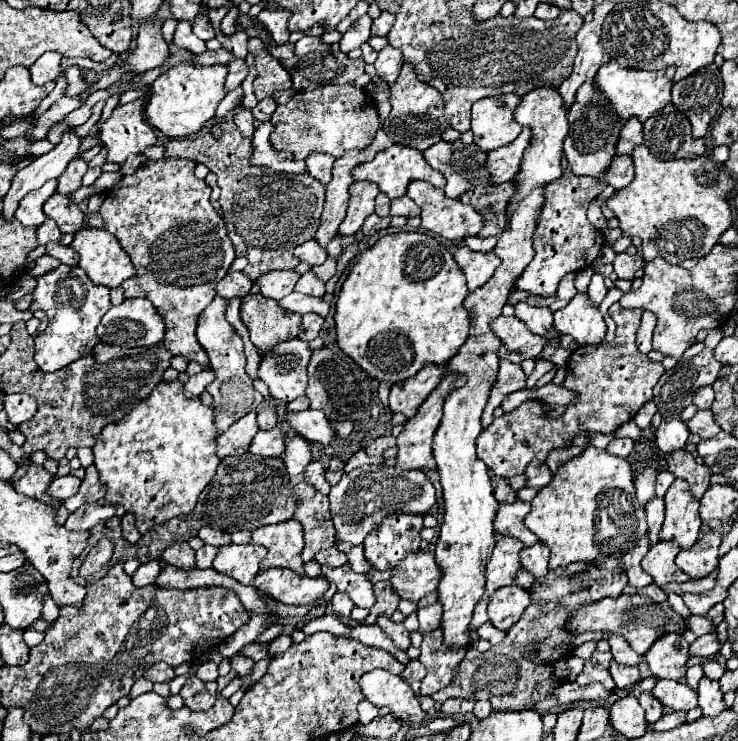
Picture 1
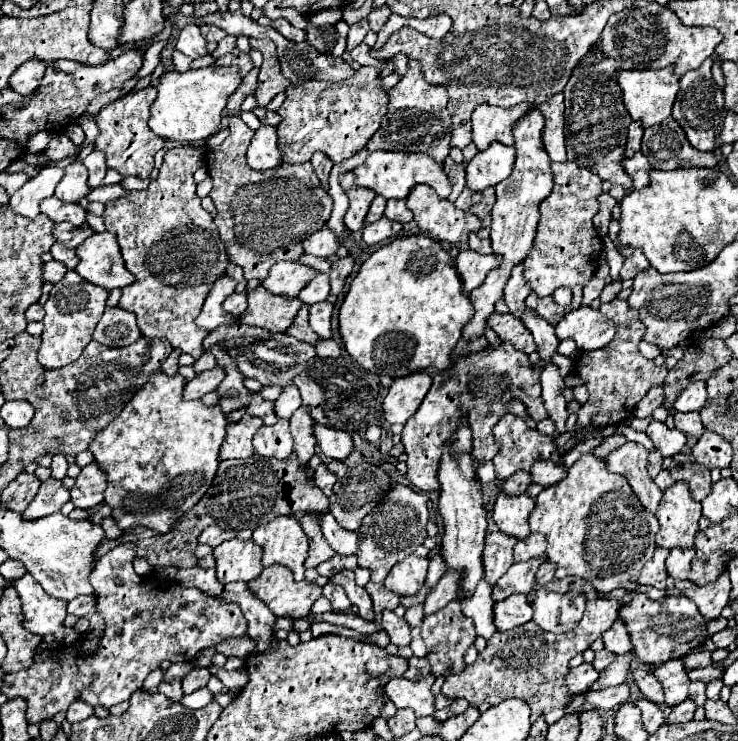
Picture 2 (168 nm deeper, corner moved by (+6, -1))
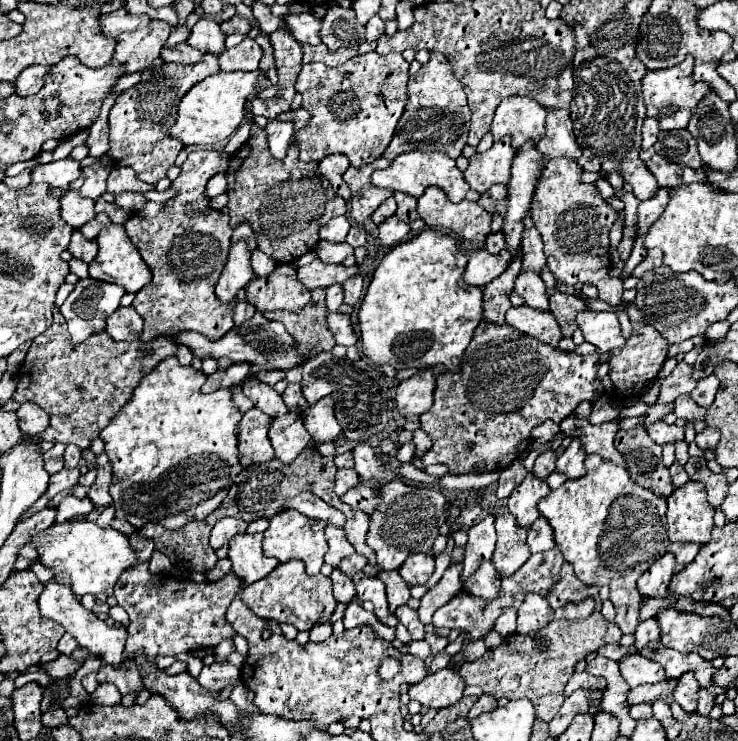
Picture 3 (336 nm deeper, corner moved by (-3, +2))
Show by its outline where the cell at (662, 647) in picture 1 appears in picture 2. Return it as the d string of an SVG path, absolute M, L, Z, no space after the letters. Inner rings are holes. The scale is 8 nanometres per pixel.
M671 659L667 663L661 663L653 673L665 689L667 707L675 707L689 697L689 677L685 673L681 659Z

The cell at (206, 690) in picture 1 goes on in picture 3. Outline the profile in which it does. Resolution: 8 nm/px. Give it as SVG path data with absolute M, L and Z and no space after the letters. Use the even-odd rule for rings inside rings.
M224 662L224 664L210 664L210 666L204 666L200 676L198 676L198 682L200 686L204 686L204 690L222 690L226 686L234 686L240 682L240 668L232 666L230 662Z

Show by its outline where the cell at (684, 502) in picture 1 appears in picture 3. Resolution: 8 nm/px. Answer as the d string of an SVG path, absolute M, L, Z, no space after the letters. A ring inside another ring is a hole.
M688 480L668 498L668 538L672 542L706 544L714 528L714 508L706 500L704 484Z

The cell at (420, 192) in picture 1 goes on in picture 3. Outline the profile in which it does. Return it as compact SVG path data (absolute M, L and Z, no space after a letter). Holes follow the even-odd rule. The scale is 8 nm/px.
M426 188L418 198L418 214L430 228L452 230L458 236L474 242L484 242L490 234L492 214L488 214L476 202L462 200L458 204L450 202L440 188Z

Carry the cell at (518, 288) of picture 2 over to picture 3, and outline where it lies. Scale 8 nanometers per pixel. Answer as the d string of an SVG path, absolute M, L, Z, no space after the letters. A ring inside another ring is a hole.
M524 218L524 236L522 236L522 270L536 270L542 272L546 266L546 256L542 252L542 238L532 224L532 218Z

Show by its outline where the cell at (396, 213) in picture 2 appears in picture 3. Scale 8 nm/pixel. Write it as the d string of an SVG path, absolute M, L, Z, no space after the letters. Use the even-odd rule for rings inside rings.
M396 192L394 194L396 198L396 204L398 204L398 210L396 210L396 216L404 222L414 222L418 218L418 212L416 212L416 198L410 196L410 194L404 194L404 192Z

